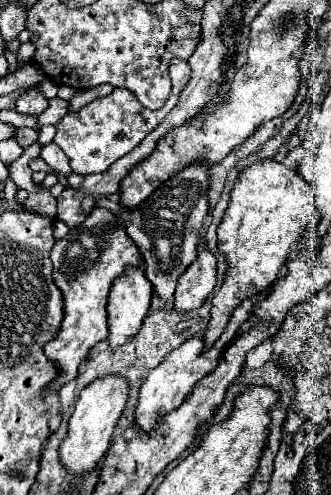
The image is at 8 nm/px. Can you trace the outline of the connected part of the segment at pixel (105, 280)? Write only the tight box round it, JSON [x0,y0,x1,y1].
[44,208,142,390]

